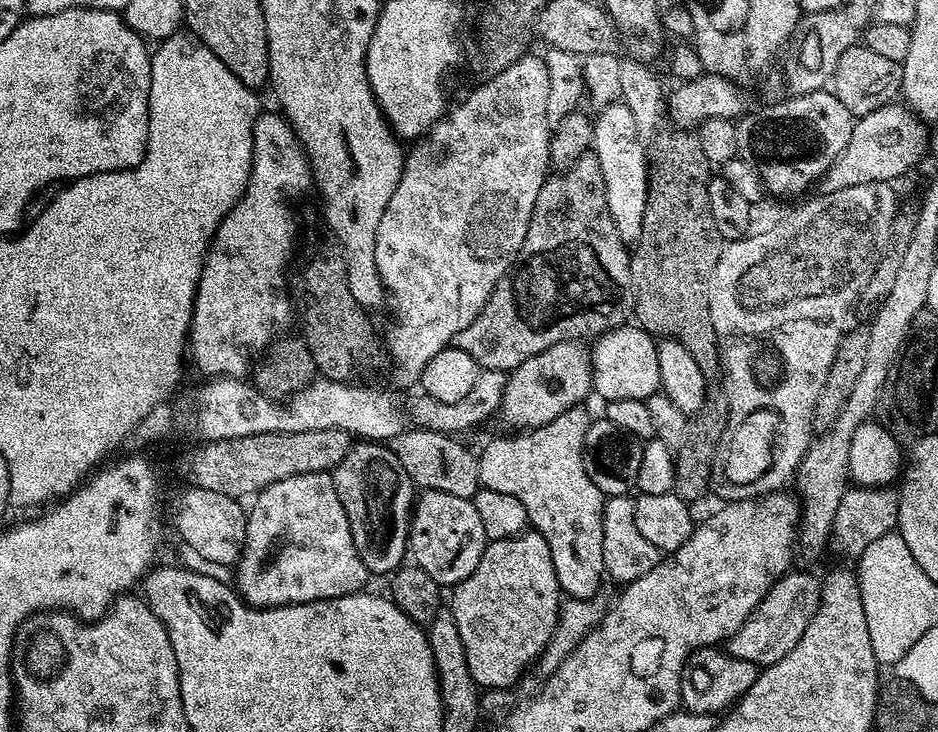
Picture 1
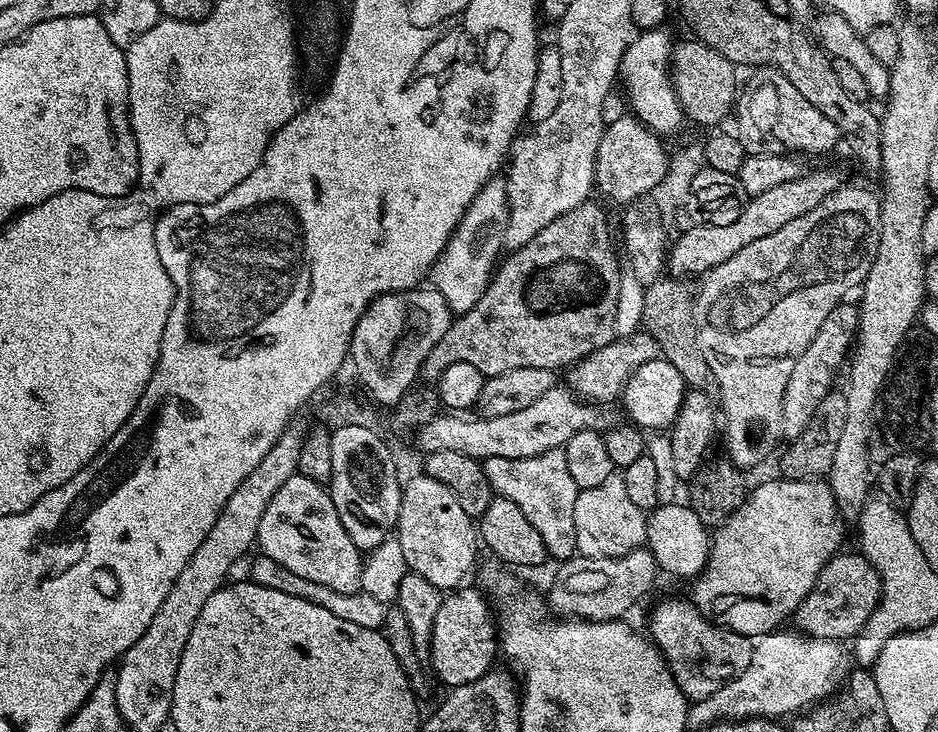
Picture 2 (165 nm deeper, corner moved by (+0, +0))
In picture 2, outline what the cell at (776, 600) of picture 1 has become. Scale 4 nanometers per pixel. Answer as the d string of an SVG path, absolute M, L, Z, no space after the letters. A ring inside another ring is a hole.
M841 551L818 574L818 582L806 594L794 617L795 627L819 640L848 642L860 635L880 601L880 575L863 554Z

